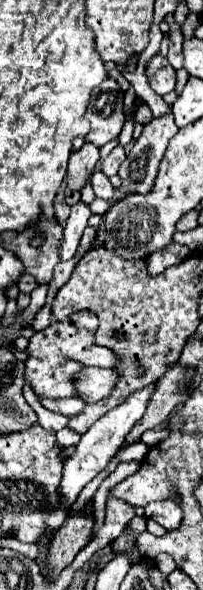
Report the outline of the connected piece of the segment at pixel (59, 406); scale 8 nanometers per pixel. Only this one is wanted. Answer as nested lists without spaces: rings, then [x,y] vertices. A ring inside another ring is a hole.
[[[65,398],[65,400],[41,400],[41,404],[53,412],[65,414],[65,416],[77,416],[85,408],[85,402],[81,398]]]

